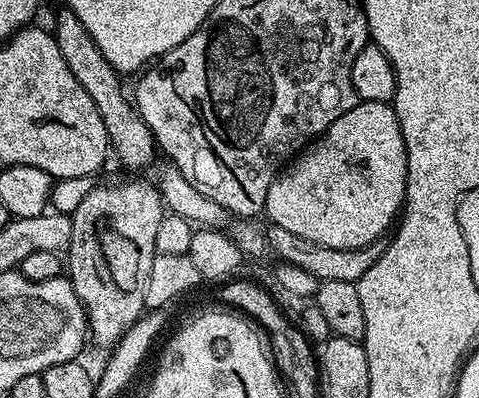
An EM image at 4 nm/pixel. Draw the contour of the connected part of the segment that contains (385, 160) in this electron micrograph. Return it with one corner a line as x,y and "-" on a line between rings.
358,101
351,112
343,112
335,124
328,126
320,138
282,169
267,192
264,213
269,214
273,221
270,223
276,229
295,232
295,236
323,244
323,248
363,248
378,241
381,233
398,221
405,204
406,176
407,152
401,125
392,105

